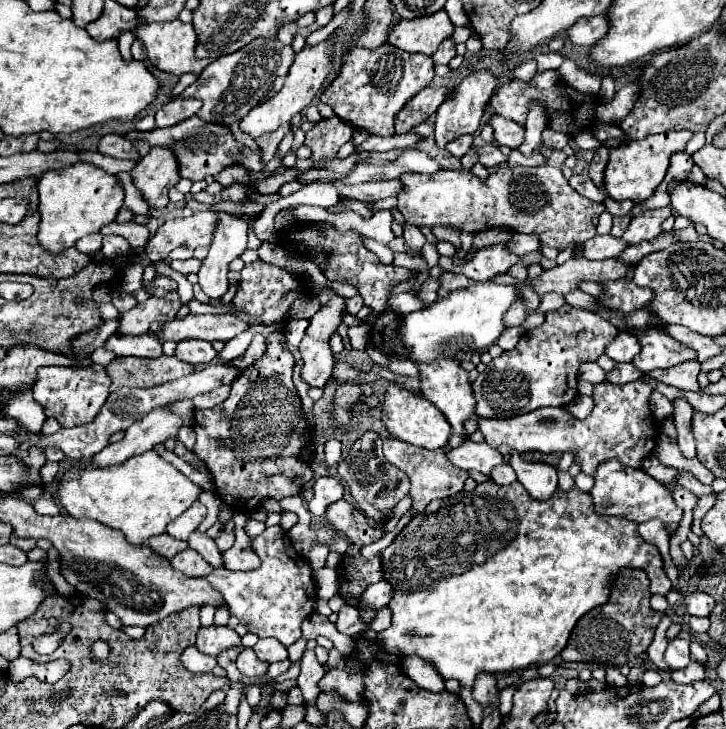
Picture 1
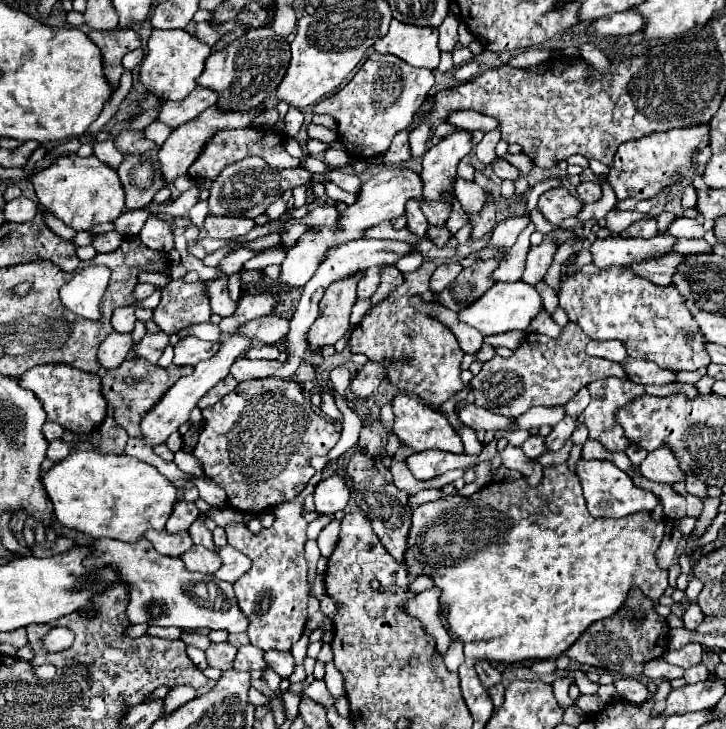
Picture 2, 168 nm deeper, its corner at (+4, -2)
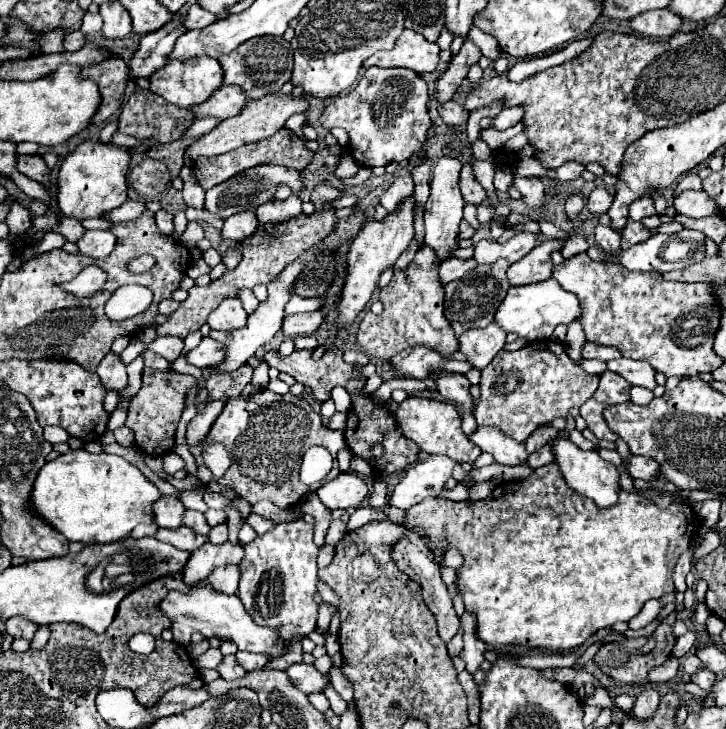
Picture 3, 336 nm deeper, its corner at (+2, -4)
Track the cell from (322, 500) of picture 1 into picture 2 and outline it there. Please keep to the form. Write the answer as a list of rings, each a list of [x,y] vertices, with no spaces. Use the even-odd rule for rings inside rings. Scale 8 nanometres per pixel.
[[[338,474],[322,480],[316,486],[314,504],[316,504],[316,512],[320,514],[336,514],[346,508],[348,500],[350,500],[350,490],[346,486],[346,480]]]

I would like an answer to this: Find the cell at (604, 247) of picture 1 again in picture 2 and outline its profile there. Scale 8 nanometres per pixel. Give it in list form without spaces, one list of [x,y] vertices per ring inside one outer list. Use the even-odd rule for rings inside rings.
[[[668,232],[656,234],[650,240],[610,236],[606,240],[596,240],[590,246],[590,252],[592,252],[592,260],[600,268],[614,266],[614,264],[628,266],[628,264],[650,260],[650,258],[662,258],[674,250],[674,244],[676,244],[676,238],[670,236]]]

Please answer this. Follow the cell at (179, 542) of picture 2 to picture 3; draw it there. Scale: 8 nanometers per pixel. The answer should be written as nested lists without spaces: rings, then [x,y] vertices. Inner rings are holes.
[[[180,526],[178,530],[158,528],[158,532],[154,534],[154,538],[156,538],[156,540],[162,540],[162,542],[168,542],[168,544],[180,548],[180,550],[188,550],[188,552],[200,548],[200,546],[206,542],[204,536],[192,532],[188,526]]]

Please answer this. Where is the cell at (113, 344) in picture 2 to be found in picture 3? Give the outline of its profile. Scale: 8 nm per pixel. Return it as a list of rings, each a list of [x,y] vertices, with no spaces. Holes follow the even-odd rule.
[[[108,352],[108,356],[104,356],[96,374],[100,376],[106,390],[118,390],[120,392],[128,384],[126,364],[122,362],[120,354],[116,354],[116,352]]]

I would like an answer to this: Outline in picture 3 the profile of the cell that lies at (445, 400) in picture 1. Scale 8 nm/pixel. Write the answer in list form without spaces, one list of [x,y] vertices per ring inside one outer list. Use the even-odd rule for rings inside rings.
[[[416,252],[414,262],[402,272],[396,272],[386,288],[382,288],[380,302],[384,304],[382,314],[364,314],[358,332],[356,348],[368,356],[388,360],[411,346],[428,346],[450,358],[458,352],[458,340],[444,316],[444,286],[438,280],[436,252]]]

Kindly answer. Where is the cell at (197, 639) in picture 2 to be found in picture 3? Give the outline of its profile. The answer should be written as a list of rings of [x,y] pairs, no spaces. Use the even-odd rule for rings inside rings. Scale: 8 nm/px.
[[[208,648],[208,652],[200,656],[194,664],[198,668],[216,668],[220,662],[222,662],[222,652],[218,648]]]

